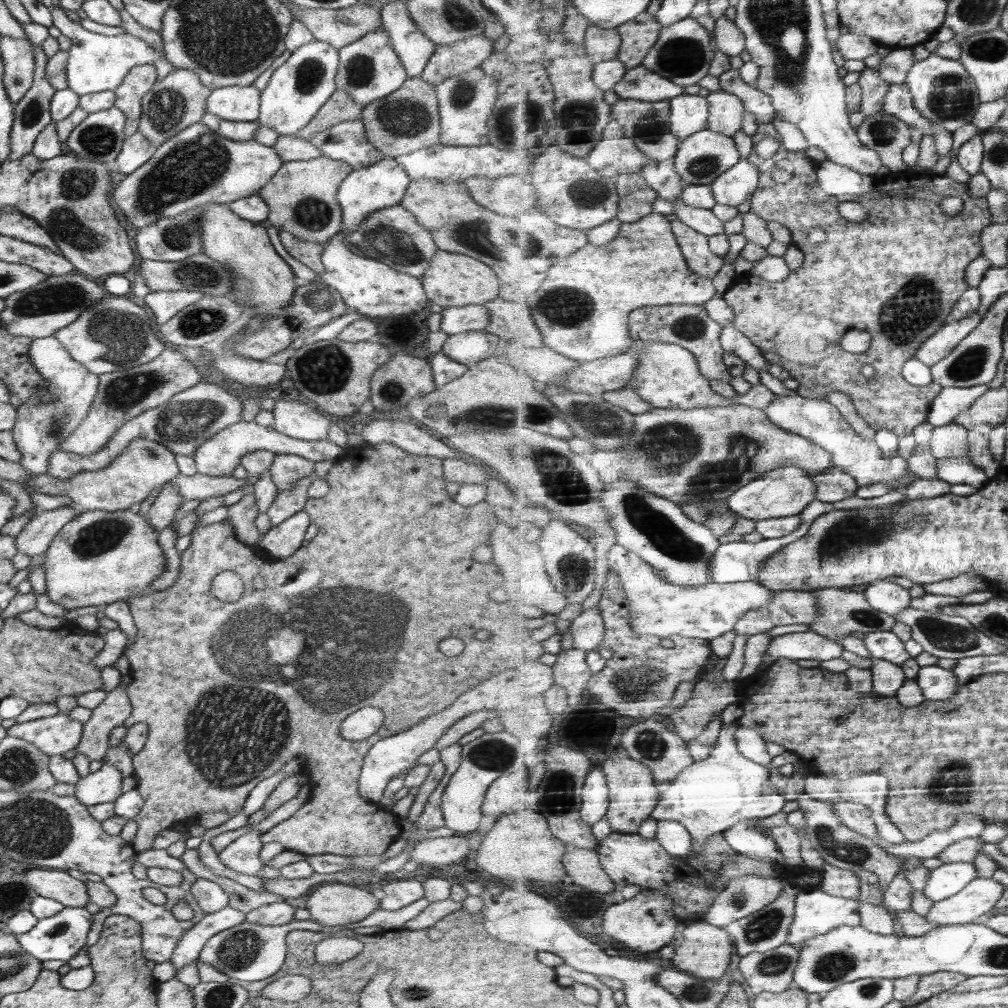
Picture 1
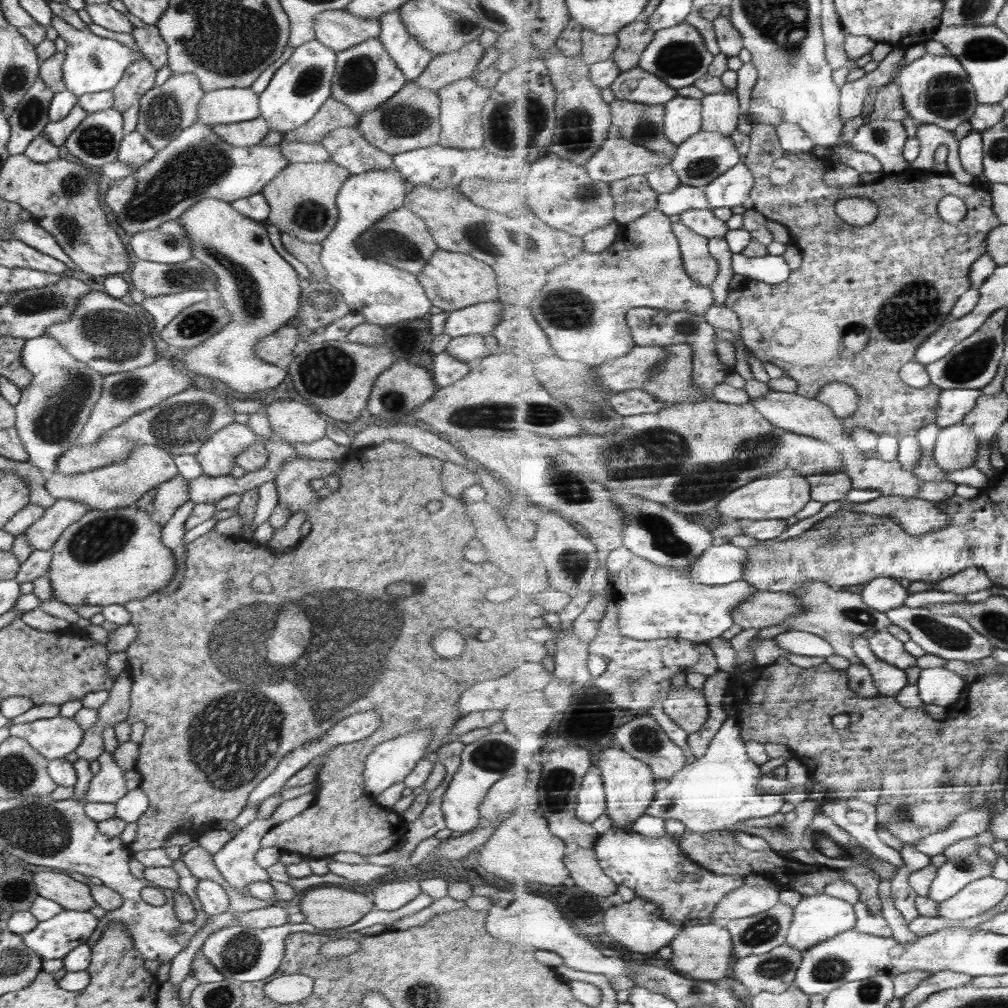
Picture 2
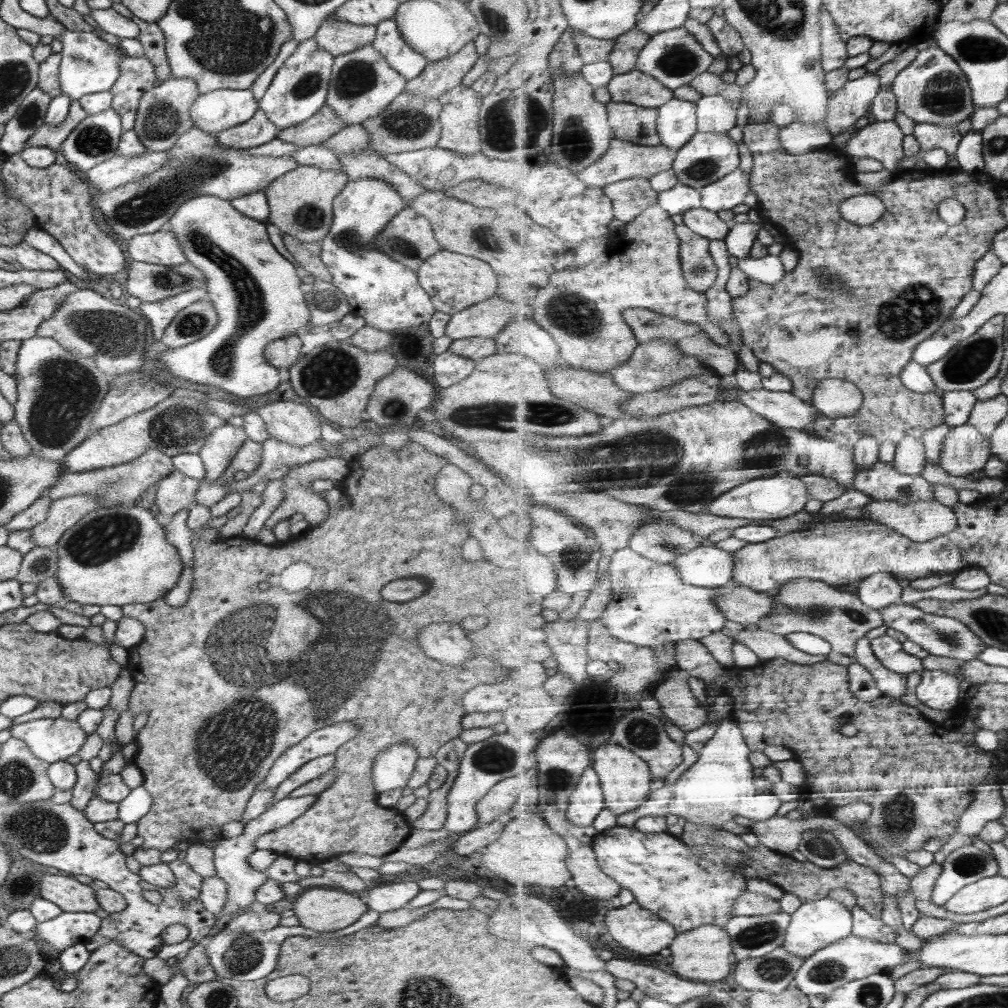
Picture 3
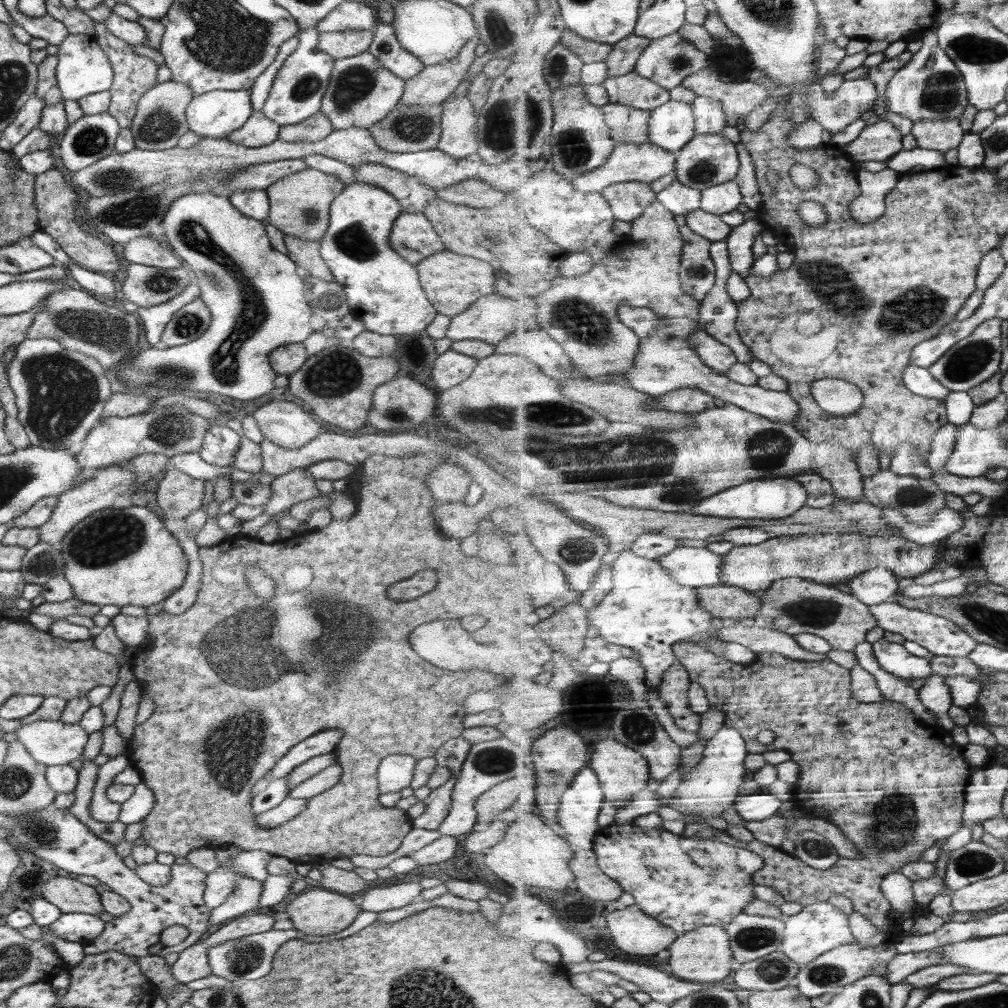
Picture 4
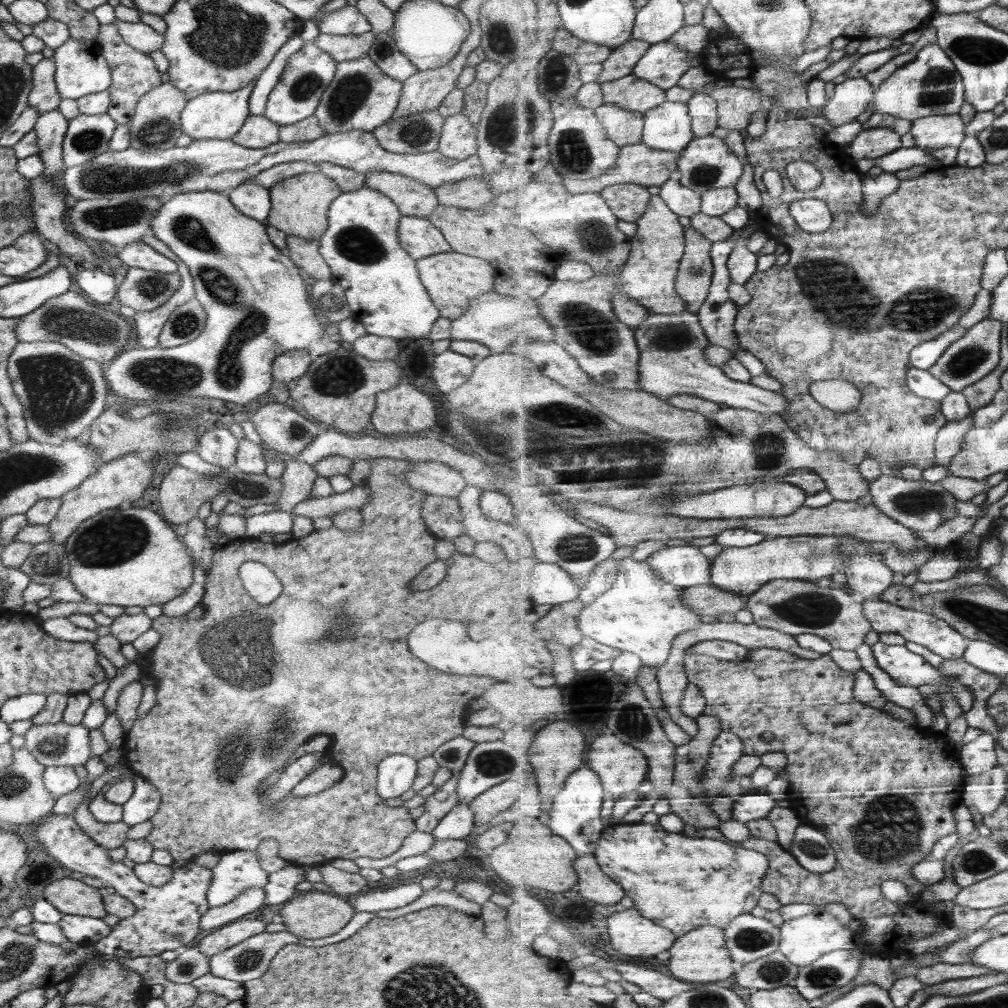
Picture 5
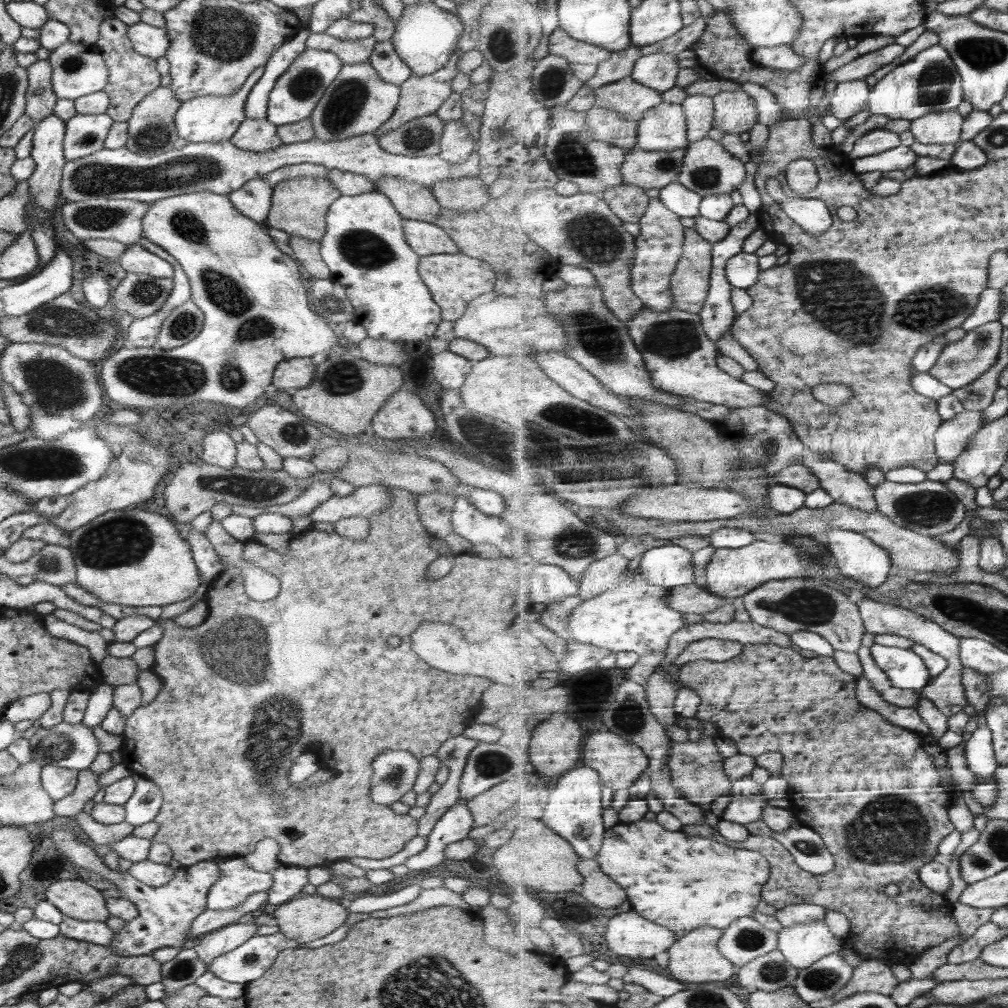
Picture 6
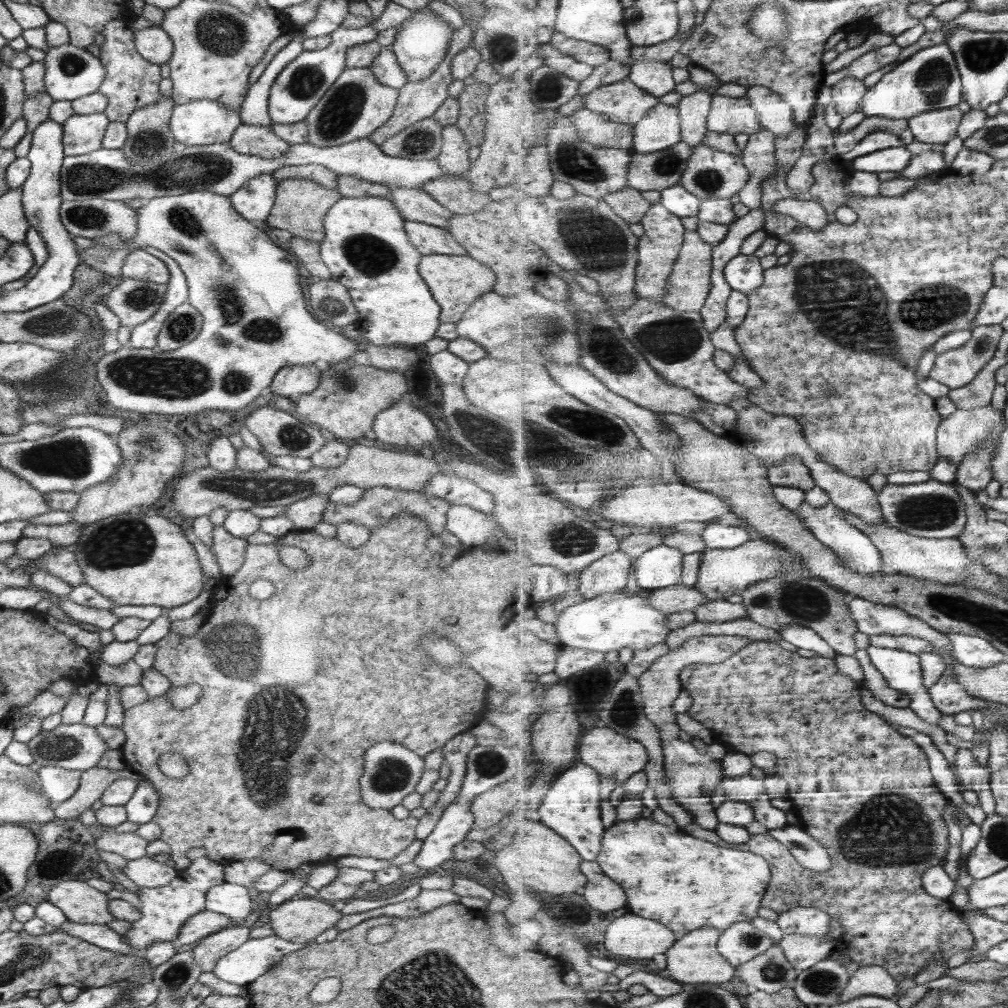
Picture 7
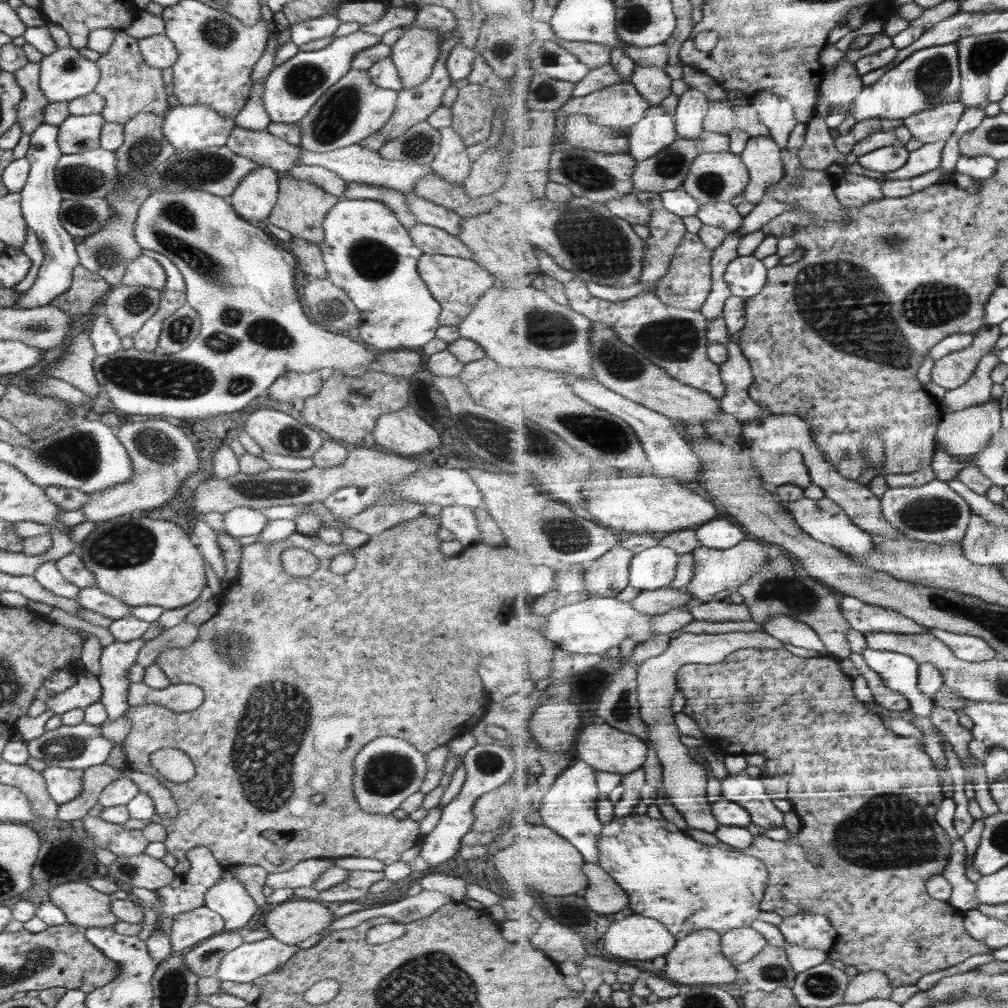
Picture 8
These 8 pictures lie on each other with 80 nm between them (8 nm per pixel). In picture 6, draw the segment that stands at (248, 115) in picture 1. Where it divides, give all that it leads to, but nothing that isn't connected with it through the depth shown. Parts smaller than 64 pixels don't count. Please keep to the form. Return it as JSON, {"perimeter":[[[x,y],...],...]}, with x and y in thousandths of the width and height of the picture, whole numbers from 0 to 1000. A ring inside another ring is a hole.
{"perimeter":[[[258,65],[256,69],[248,73],[237,91],[233,91],[228,95],[212,95],[208,93],[182,101],[173,115],[173,123],[177,129],[178,137],[183,138],[186,142],[228,140],[230,135],[234,133],[234,128],[238,125],[238,122],[245,116],[242,109],[244,98],[261,72],[262,65]]]}

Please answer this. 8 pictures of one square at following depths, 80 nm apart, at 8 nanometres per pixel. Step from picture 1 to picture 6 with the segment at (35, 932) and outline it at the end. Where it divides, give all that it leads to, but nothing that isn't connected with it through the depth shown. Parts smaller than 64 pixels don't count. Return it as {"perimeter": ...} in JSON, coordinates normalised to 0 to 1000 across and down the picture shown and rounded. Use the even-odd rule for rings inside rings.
{"perimeter":[[[64,908],[59,917],[59,927],[101,938],[109,938],[114,928],[104,915],[93,913],[83,915]]]}

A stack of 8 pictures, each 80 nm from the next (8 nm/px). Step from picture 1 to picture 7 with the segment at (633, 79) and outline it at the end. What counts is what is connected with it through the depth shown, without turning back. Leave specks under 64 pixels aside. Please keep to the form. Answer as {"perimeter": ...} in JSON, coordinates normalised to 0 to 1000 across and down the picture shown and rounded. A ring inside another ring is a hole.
{"perimeter":[[[627,78],[608,82],[590,89],[582,95],[580,107],[596,111],[609,117],[611,121],[633,123],[651,105],[656,97],[637,88]]]}

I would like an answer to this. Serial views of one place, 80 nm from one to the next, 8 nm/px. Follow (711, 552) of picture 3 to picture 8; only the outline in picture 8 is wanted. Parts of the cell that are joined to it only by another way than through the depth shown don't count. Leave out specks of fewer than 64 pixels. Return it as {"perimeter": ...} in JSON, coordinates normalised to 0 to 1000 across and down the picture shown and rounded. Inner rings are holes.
{"perimeter":[[[661,542],[635,548],[626,562],[626,579],[631,587],[661,583],[673,569],[675,550]]]}

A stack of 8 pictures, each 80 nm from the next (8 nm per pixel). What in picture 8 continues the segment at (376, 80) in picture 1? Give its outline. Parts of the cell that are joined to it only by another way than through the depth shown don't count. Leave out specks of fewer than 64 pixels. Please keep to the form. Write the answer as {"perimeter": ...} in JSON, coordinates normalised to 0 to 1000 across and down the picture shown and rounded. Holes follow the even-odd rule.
{"perimeter":[[[347,70],[329,84],[297,119],[298,147],[310,151],[325,151],[343,145],[355,144],[361,137],[375,132],[387,119],[392,108],[395,90],[371,84],[365,70]]]}

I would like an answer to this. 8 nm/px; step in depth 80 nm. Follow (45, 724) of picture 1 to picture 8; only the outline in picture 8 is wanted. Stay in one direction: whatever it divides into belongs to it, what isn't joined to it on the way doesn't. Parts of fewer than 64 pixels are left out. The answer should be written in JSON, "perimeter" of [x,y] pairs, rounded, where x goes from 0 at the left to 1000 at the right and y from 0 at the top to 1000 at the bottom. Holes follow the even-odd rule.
{"perimeter":[[[81,715],[73,720],[62,719],[27,736],[29,750],[50,760],[65,763],[87,763],[102,758],[112,741],[112,736],[105,732],[98,720]]]}

